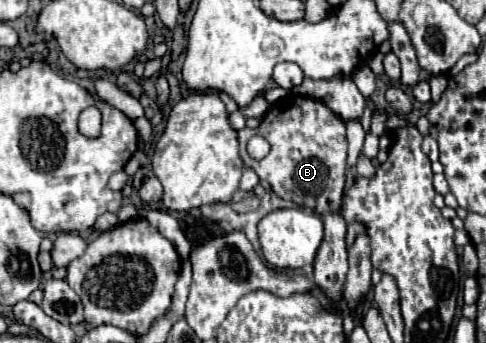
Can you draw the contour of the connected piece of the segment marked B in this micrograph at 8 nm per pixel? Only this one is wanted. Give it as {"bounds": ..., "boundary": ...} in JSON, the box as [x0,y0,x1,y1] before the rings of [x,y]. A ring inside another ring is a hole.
{"bounds":[239,92,347,302],"boundary":[[[289,92],[289,96],[271,104],[271,108],[267,110],[257,128],[245,126],[239,130],[239,144],[245,166],[253,168],[261,180],[269,182],[271,190],[279,198],[311,208],[323,220],[325,236],[313,262],[315,268],[313,280],[317,286],[321,286],[321,290],[325,290],[329,300],[337,302],[343,294],[343,284],[347,276],[347,248],[345,248],[347,222],[341,216],[343,186],[347,176],[345,122],[321,100]],[[255,134],[261,134],[271,144],[271,152],[263,160],[253,160],[245,148],[249,138]]]}

